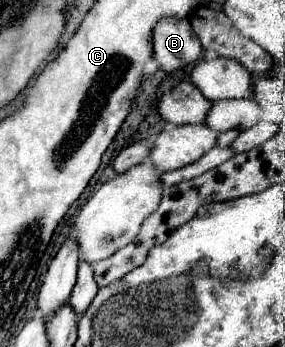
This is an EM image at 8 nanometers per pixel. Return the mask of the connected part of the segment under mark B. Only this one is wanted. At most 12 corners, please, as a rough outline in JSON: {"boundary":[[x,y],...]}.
{"boundary":[[161,18],[151,32],[153,58],[179,70],[203,48],[189,18]]}

